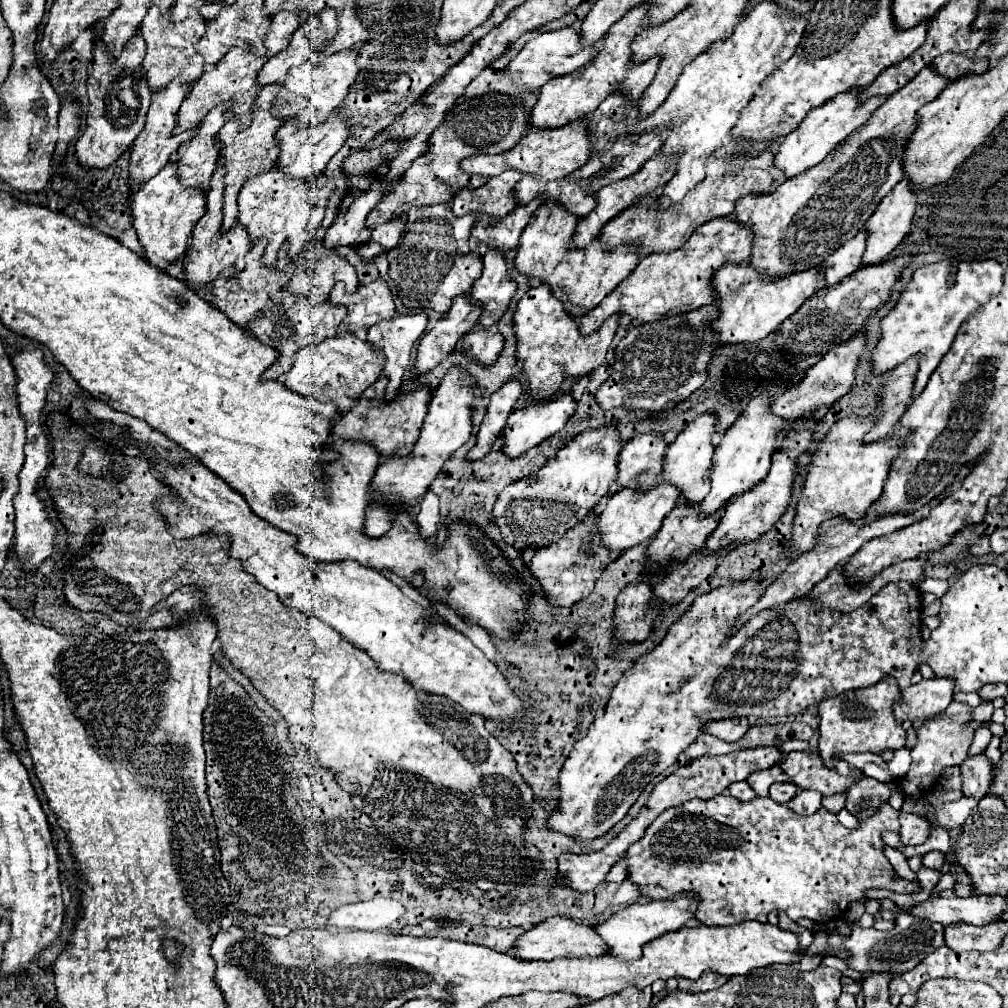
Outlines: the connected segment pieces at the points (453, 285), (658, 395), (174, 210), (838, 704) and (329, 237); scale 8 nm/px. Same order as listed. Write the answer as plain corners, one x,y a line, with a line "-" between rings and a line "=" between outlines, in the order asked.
438,204
432,208
412,208
408,212
406,230
400,248
388,252
390,278
396,296
410,310
430,308
438,314
448,314
456,296
468,294
474,280
482,276
482,258
468,248
468,236
476,216
454,218
450,204
=
716,304
682,316
656,320
652,324
630,326
614,350
616,360
610,378
594,394
600,408
612,410
622,406
626,410
648,410
654,414
684,402
706,380
708,360
716,348
714,334
710,330
714,318
=
176,162
166,164
154,178
150,178
138,192
132,194
132,216
134,230
138,234
138,242
146,252
146,260
152,266
166,270
170,264
178,262
186,252
186,242
192,232
192,224
196,218
204,214
206,198
198,188
182,188
176,182
=
886,676
880,684
874,684
870,688
862,688
854,692
856,698
850,698
850,694
840,694
838,698
828,698
822,700
818,706
818,714
820,714
820,756
824,760
824,764
828,768
834,768
832,760
838,754
864,754
864,752
872,752
872,754
880,754
884,750
898,750
906,744
906,730
902,728
902,724
896,724
894,720
894,712
892,706
900,700
900,688
896,684
896,680
892,680
892,676
=
350,208
342,210
336,216
336,220
332,222
332,226
328,228
326,238
324,238
324,246
334,250
334,248
340,248
340,246
356,248
360,244
370,242
372,230
364,228
364,220
366,220
366,216
352,214

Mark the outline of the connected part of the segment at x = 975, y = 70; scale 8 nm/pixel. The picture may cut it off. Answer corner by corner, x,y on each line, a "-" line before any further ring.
940,56
930,64
940,76
950,82
966,76
966,74
984,74
988,70
988,60
972,60
970,56

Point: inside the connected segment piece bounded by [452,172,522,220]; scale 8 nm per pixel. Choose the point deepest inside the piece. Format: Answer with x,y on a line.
494,199

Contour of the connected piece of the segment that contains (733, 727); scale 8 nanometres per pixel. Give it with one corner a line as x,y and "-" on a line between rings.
724,718
724,720
712,720
708,724
704,724
702,732
712,734
724,742
736,742
744,736
744,732
748,730
748,720
746,718

